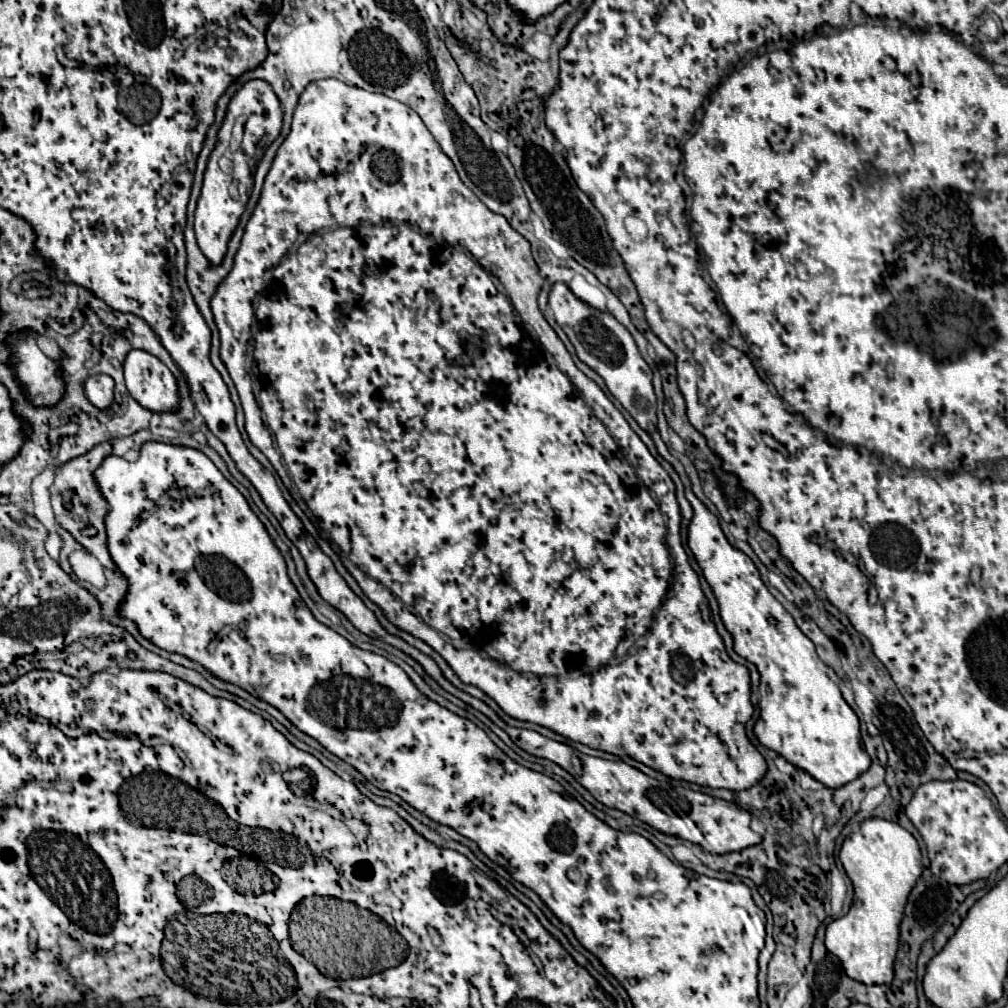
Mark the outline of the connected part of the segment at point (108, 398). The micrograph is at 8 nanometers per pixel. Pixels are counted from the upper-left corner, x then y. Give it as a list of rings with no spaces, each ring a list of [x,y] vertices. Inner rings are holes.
[[[93,375],[84,383],[85,396],[97,409],[107,409],[113,401],[113,379],[109,375]]]

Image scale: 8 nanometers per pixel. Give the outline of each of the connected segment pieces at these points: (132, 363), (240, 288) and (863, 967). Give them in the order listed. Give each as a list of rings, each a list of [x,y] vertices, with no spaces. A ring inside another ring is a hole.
[[[131,351],[125,359],[127,391],[139,405],[153,413],[179,411],[179,387],[175,375],[157,357],[145,351]]]
[[[319,79],[319,81],[311,81],[311,83],[309,83],[309,85],[307,85],[307,89],[305,89],[305,91],[303,91],[303,95],[301,95],[301,97],[299,97],[299,103],[297,103],[297,107],[295,107],[295,113],[293,113],[293,125],[291,125],[291,133],[289,133],[289,135],[287,135],[287,139],[285,139],[285,141],[283,141],[283,145],[281,145],[281,147],[279,147],[279,151],[277,151],[277,155],[275,155],[275,159],[273,159],[273,165],[271,165],[271,169],[269,169],[269,173],[267,173],[267,177],[265,177],[265,185],[263,185],[263,191],[261,191],[261,199],[259,199],[259,203],[257,203],[257,207],[255,207],[255,211],[253,211],[253,215],[251,215],[251,219],[249,219],[249,223],[247,223],[247,227],[245,227],[245,233],[243,233],[243,239],[241,239],[241,245],[239,245],[239,251],[237,251],[237,255],[235,255],[235,263],[233,263],[233,269],[231,269],[231,273],[229,273],[229,275],[227,275],[227,277],[225,277],[225,281],[223,281],[223,283],[221,283],[221,285],[219,285],[219,287],[217,287],[217,293],[215,293],[215,297],[213,297],[213,299],[211,299],[211,309],[213,309],[213,315],[215,315],[215,323],[217,323],[217,329],[219,329],[219,335],[221,335],[221,359],[223,359],[223,363],[225,363],[225,365],[227,365],[227,371],[229,371],[229,375],[231,375],[231,379],[233,379],[233,383],[235,383],[235,387],[237,387],[237,393],[239,393],[239,399],[240,399],[240,401],[241,401],[241,405],[243,405],[243,411],[245,411],[245,429],[247,429],[247,435],[249,435],[249,439],[251,439],[251,443],[253,443],[253,445],[255,445],[255,447],[257,447],[257,449],[259,449],[259,451],[261,451],[261,453],[263,453],[263,455],[265,455],[265,457],[267,457],[267,459],[269,459],[269,461],[271,461],[271,465],[273,465],[273,467],[275,467],[275,471],[277,471],[277,475],[278,475],[278,476],[279,476],[279,477],[280,477],[280,479],[281,479],[281,480],[282,480],[282,482],[283,482],[283,484],[284,484],[284,485],[285,485],[285,486],[286,486],[286,487],[287,487],[287,488],[288,488],[288,489],[289,489],[289,490],[290,490],[290,489],[292,489],[292,480],[291,480],[291,479],[290,479],[290,477],[289,477],[289,473],[291,473],[291,477],[293,477],[293,481],[295,481],[295,485],[297,485],[297,487],[299,487],[299,493],[301,493],[301,497],[303,497],[303,501],[305,501],[305,503],[307,503],[307,507],[309,507],[309,509],[311,509],[311,511],[313,511],[313,513],[315,513],[315,517],[317,517],[317,519],[319,519],[319,521],[321,521],[321,527],[323,527],[323,529],[325,529],[325,531],[327,531],[327,533],[329,533],[329,537],[331,537],[331,539],[333,539],[333,541],[335,541],[335,543],[337,543],[337,545],[339,545],[339,547],[341,547],[341,551],[342,551],[342,553],[344,553],[344,554],[346,554],[346,555],[341,555],[341,561],[343,561],[343,565],[345,565],[345,567],[347,567],[347,569],[349,569],[349,573],[351,573],[351,575],[353,575],[353,577],[355,577],[355,579],[357,579],[357,583],[359,583],[359,585],[361,585],[361,589],[363,589],[363,592],[364,592],[364,593],[365,593],[365,595],[366,595],[366,596],[367,596],[367,597],[368,597],[368,598],[369,598],[369,599],[370,599],[370,600],[371,600],[371,601],[373,601],[373,602],[374,602],[374,603],[375,603],[375,604],[377,604],[377,605],[378,605],[378,606],[379,606],[379,607],[380,607],[380,608],[381,608],[381,609],[382,609],[382,611],[383,611],[383,613],[384,613],[384,614],[385,614],[385,616],[386,616],[386,617],[389,617],[389,621],[391,621],[391,623],[397,623],[397,627],[399,627],[399,629],[403,629],[403,631],[409,631],[409,633],[411,633],[411,635],[415,635],[415,637],[419,637],[419,639],[423,639],[423,641],[425,641],[425,643],[427,643],[427,645],[431,645],[431,647],[433,647],[433,649],[435,649],[435,651],[437,651],[437,653],[439,653],[439,655],[441,655],[441,657],[443,657],[443,659],[445,659],[445,661],[447,661],[447,663],[449,663],[449,665],[451,665],[451,669],[453,669],[453,671],[455,671],[455,673],[457,673],[457,677],[459,677],[459,679],[461,679],[461,681],[463,681],[463,683],[469,683],[469,685],[475,685],[475,687],[479,687],[479,689],[481,689],[481,691],[483,691],[483,693],[487,693],[487,695],[489,695],[489,697],[491,697],[491,699],[493,699],[493,701],[495,701],[495,703],[497,703],[497,705],[499,705],[499,707],[501,707],[501,709],[503,709],[503,711],[505,711],[505,713],[507,713],[507,715],[509,715],[509,717],[513,717],[513,719],[519,719],[519,721],[529,721],[529,723],[537,723],[537,725],[541,725],[541,727],[547,727],[547,729],[551,729],[551,731],[555,731],[555,733],[559,733],[559,735],[563,735],[563,737],[567,737],[567,739],[571,739],[571,741],[577,741],[577,743],[583,743],[583,745],[587,745],[587,747],[593,747],[593,749],[601,749],[601,751],[607,751],[607,753],[613,753],[613,755],[619,755],[619,757],[623,757],[623,755],[629,755],[629,757],[633,757],[633,759],[637,759],[637,761],[641,761],[641,763],[645,763],[645,765],[647,765],[647,767],[651,767],[651,769],[655,769],[655,771],[661,771],[661,773],[663,773],[663,775],[667,775],[667,777],[673,777],[673,779],[683,779],[683,781],[689,781],[689,783],[695,783],[695,785],[703,785],[703,787],[721,787],[721,789],[731,789],[731,791],[743,791],[743,789],[749,789],[749,787],[751,787],[751,785],[757,785],[757,783],[759,783],[759,781],[761,781],[761,779],[763,779],[763,775],[765,775],[765,771],[767,771],[767,763],[765,763],[765,759],[763,759],[763,755],[761,755],[761,753],[759,753],[759,751],[757,751],[757,749],[755,749],[755,745],[753,745],[753,743],[751,743],[751,741],[749,741],[749,739],[747,739],[747,735],[745,735],[745,723],[747,723],[747,721],[749,721],[749,719],[751,719],[751,715],[753,715],[753,705],[751,705],[751,677],[749,677],[749,669],[747,669],[747,667],[743,667],[743,665],[739,665],[739,663],[735,663],[735,661],[733,661],[733,659],[731,659],[731,657],[729,657],[729,655],[727,655],[727,651],[725,651],[725,645],[723,645],[723,639],[721,639],[721,637],[719,637],[719,633],[717,633],[717,629],[715,629],[715,623],[713,623],[713,619],[711,619],[711,611],[709,611],[709,601],[707,601],[707,597],[705,597],[705,595],[703,595],[703,591],[701,591],[701,585],[699,585],[699,577],[697,577],[697,573],[695,573],[695,571],[693,571],[693,569],[691,569],[691,565],[689,565],[689,559],[687,559],[687,553],[685,553],[685,549],[684,549],[684,547],[683,547],[683,544],[682,544],[682,540],[681,540],[681,535],[680,535],[680,532],[681,532],[681,511],[680,511],[680,507],[679,507],[679,504],[678,504],[678,502],[677,502],[677,499],[675,499],[675,485],[673,485],[673,481],[671,481],[671,479],[669,479],[669,475],[667,475],[667,471],[665,471],[665,469],[663,469],[663,467],[661,467],[661,465],[659,465],[659,463],[657,463],[657,461],[655,461],[655,459],[653,459],[653,455],[651,455],[651,453],[649,453],[649,449],[647,449],[647,447],[645,447],[645,443],[643,443],[643,441],[641,441],[641,439],[639,439],[639,437],[637,437],[637,433],[635,433],[635,431],[633,431],[633,429],[631,429],[631,427],[629,427],[629,423],[627,423],[627,421],[625,421],[625,417],[623,417],[623,415],[621,415],[621,413],[619,413],[619,411],[617,411],[617,407],[615,407],[615,405],[613,405],[613,403],[611,403],[611,401],[609,401],[609,399],[607,399],[607,395],[605,395],[605,393],[603,393],[603,391],[601,391],[601,389],[599,389],[599,387],[597,387],[597,383],[595,383],[595,381],[591,381],[591,379],[589,379],[589,377],[587,377],[587,375],[583,375],[583,373],[581,373],[581,371],[579,371],[579,369],[577,369],[577,365],[575,365],[575,363],[573,363],[573,359],[571,359],[571,355],[569,355],[569,353],[567,353],[567,349],[565,349],[565,345],[563,345],[563,343],[561,343],[561,339],[559,339],[559,337],[557,337],[557,335],[555,335],[555,331],[553,331],[553,329],[551,329],[551,327],[549,327],[549,323],[547,323],[547,321],[545,321],[545,317],[543,317],[543,315],[541,315],[541,311],[539,311],[539,307],[537,307],[537,295],[539,295],[539,291],[541,291],[541,285],[543,285],[543,277],[541,277],[541,275],[539,275],[539,269],[537,269],[537,263],[535,263],[535,261],[533,261],[533,257],[531,257],[531,247],[529,247],[529,241],[527,241],[527,239],[525,239],[525,237],[523,237],[523,235],[519,235],[519,233],[517,233],[517,231],[515,231],[515,229],[513,229],[513,227],[511,227],[511,225],[509,225],[509,223],[507,223],[507,219],[505,219],[505,217],[501,217],[501,215],[497,215],[497,213],[493,213],[493,211],[489,211],[489,209],[487,209],[487,207],[485,207],[485,205],[483,205],[483,203],[481,203],[481,201],[479,201],[479,199],[477,199],[477,197],[475,197],[475,195],[473,195],[473,193],[471,193],[471,189],[467,189],[467,187],[465,187],[465,185],[463,185],[463,183],[461,183],[461,179],[459,179],[459,175],[457,175],[457,171],[455,171],[455,167],[453,167],[453,163],[451,163],[451,159],[449,159],[449,157],[447,157],[447,155],[445,155],[445,153],[443,153],[443,151],[441,151],[441,147],[439,147],[439,143],[437,143],[437,141],[435,141],[435,139],[433,139],[433,135],[431,135],[431,133],[429,133],[429,129],[427,129],[427,127],[425,127],[425,125],[423,125],[423,121],[421,121],[421,117],[419,117],[419,115],[417,115],[417,113],[415,113],[415,111],[413,111],[413,109],[409,109],[409,107],[407,107],[407,105],[403,105],[403,103],[399,103],[399,101],[395,101],[395,99],[391,99],[391,97],[387,97],[387,95],[381,95],[381,93],[369,93],[369,91],[363,91],[363,89],[359,89],[359,87],[349,87],[349,85],[345,85],[345,83],[341,83],[341,81],[337,81],[337,79]],[[491,275],[493,275],[493,277],[497,277],[497,279],[499,279],[499,281],[501,281],[501,285],[503,285],[503,289],[505,289],[505,293],[507,293],[507,297],[509,297],[509,299],[511,299],[511,301],[507,301],[507,297],[503,297],[503,293],[499,293],[499,291],[497,291],[497,287],[495,287],[495,285],[493,285],[493,277],[491,277]],[[251,321],[255,321],[255,329],[257,329],[257,331],[255,331],[255,349],[253,349],[253,361],[255,361],[255,395],[254,395],[254,392],[253,392],[253,383],[252,383],[252,380],[251,380],[251,378],[250,378],[250,376],[249,376],[249,374],[248,374],[248,373],[247,373],[247,372],[246,372],[246,370],[245,370],[245,368],[244,368],[244,360],[243,360],[243,359],[244,359],[244,357],[245,357],[245,355],[247,355],[247,351],[249,351],[249,347],[251,347]],[[259,405],[261,405],[261,409],[263,409],[263,411],[265,411],[265,415],[267,415],[267,425],[269,425],[269,429],[271,429],[271,431],[273,431],[273,435],[275,435],[275,439],[277,439],[277,445],[279,445],[279,451],[281,451],[281,455],[283,455],[283,459],[285,459],[285,465],[287,465],[287,469],[289,469],[289,473],[287,473],[287,469],[285,469],[285,467],[283,467],[283,461],[281,461],[281,457],[279,457],[279,451],[277,451],[277,449],[275,449],[275,443],[273,443],[273,437],[271,437],[271,433],[269,433],[269,429],[267,429],[267,425],[265,425],[265,421],[263,421],[263,415],[261,415],[261,409],[259,409]],[[637,477],[639,477],[639,479],[641,479],[641,481],[643,481],[643,483],[645,483],[645,485],[647,485],[647,487],[649,487],[649,489],[651,489],[651,491],[653,491],[653,495],[655,495],[655,501],[657,501],[657,503],[655,503],[655,501],[653,501],[653,499],[651,499],[651,495],[649,495],[649,491],[647,491],[647,489],[645,489],[645,487],[635,487],[635,485],[637,485]],[[435,629],[437,629],[437,631],[441,631],[441,633],[443,633],[443,635],[447,635],[447,637],[449,637],[449,639],[457,639],[457,641],[461,641],[461,645],[467,645],[467,649],[459,649],[459,647],[455,647],[455,645],[453,645],[453,643],[451,643],[451,641],[449,641],[449,639],[442,639],[442,638],[441,638],[441,635],[440,635],[440,633],[435,633]],[[645,631],[647,631],[647,637],[645,637],[645,643],[641,643],[641,647],[637,647],[637,645],[639,645],[639,641],[637,641],[637,639],[639,639],[639,637],[643,637],[643,635],[645,635]],[[673,673],[681,673],[681,675],[679,675],[679,679],[683,679],[683,681],[681,681],[681,683],[679,683],[679,681],[677,681],[677,679],[675,679],[675,677],[673,677]]]
[[[865,819],[859,831],[845,839],[839,859],[853,883],[855,897],[849,913],[827,925],[825,947],[841,959],[851,979],[865,985],[891,983],[903,909],[911,889],[923,873],[917,839],[893,821]]]

